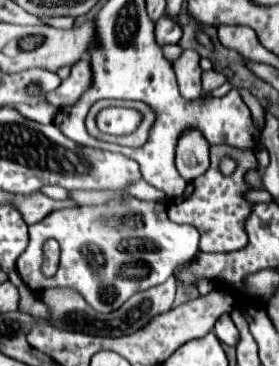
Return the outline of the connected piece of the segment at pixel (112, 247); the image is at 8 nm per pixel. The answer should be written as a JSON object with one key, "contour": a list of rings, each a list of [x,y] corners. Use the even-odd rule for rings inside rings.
{"contour":[[[124,197],[98,207],[76,207],[52,211],[42,223],[30,225],[30,243],[16,269],[32,291],[48,287],[72,287],[98,313],[116,311],[134,293],[164,283],[176,265],[190,261],[200,249],[196,227],[178,225],[168,219],[164,205]],[[48,239],[60,243],[60,267],[54,277],[42,275],[42,245]]]}

